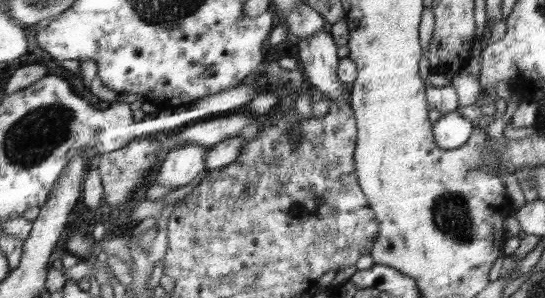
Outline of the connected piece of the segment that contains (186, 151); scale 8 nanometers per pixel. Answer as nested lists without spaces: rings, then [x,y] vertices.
[[[179,143],[167,154],[155,175],[155,184],[178,189],[191,183],[201,171],[205,171],[209,147],[195,143]]]

